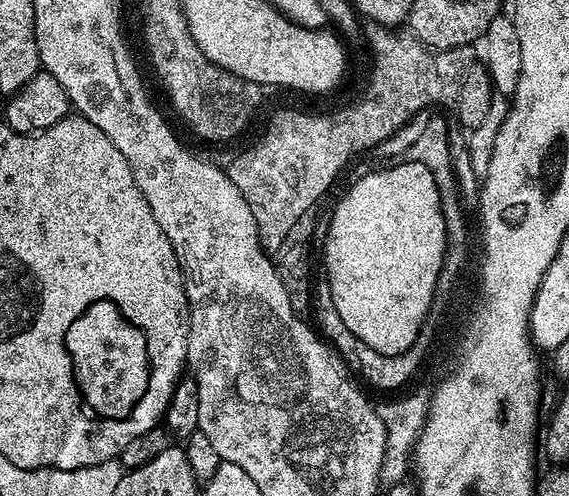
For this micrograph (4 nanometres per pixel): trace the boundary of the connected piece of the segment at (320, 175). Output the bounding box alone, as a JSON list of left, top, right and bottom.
[226,23,469,247]

